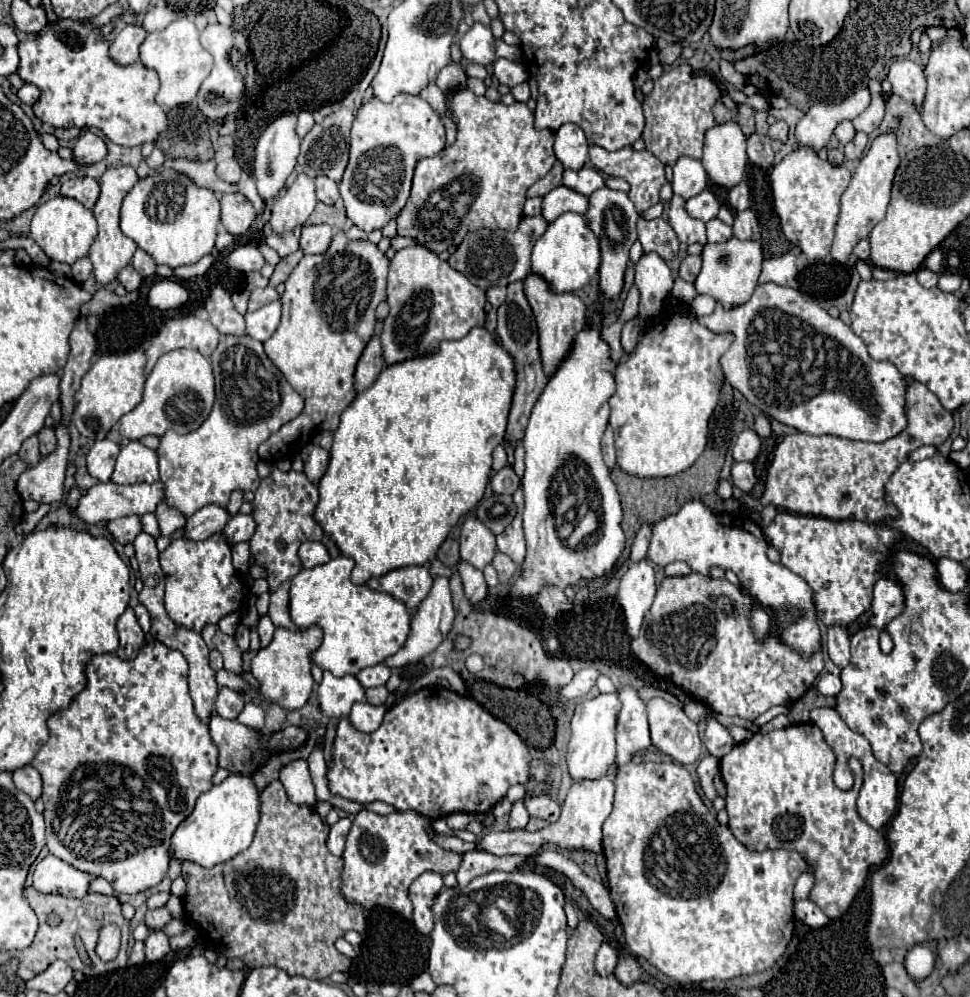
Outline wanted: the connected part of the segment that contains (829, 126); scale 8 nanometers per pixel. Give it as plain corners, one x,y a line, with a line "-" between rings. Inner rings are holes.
858,89
852,97
836,105
826,105
826,103
812,105
796,125
794,137
798,147
810,147
814,153
820,153
828,145
836,125
846,119
852,121
868,105
870,105
868,89

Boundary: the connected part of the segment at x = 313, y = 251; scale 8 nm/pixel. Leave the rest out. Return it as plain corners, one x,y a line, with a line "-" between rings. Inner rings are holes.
306,225
302,227
300,235
300,249
304,255
318,255
324,253
330,245
334,229
330,225

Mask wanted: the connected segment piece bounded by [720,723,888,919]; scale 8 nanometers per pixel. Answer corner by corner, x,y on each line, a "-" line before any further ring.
812,723
806,725
790,725
770,733
756,733
748,741
734,745
730,753
720,759
720,775
726,783
726,811
728,811
728,827
734,837
744,843
752,851
764,849
796,849
806,859
810,869
816,875
814,889
810,893
810,901
814,901
830,919
842,917
856,893
864,887
868,875
886,863
888,845
884,835
874,831
868,823
864,823
858,815
856,799
862,787
862,765
858,759
850,759
850,769
854,773
854,787
850,791
840,791
832,781
836,755
830,751
826,739
822,739
822,731

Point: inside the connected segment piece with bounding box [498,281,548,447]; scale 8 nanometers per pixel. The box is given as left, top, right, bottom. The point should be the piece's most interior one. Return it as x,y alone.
517,330

